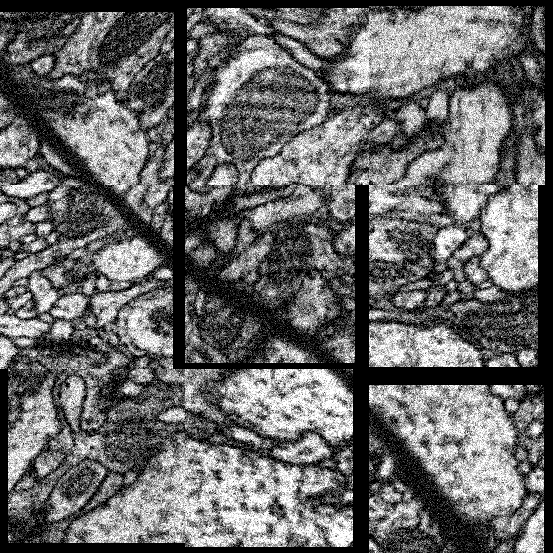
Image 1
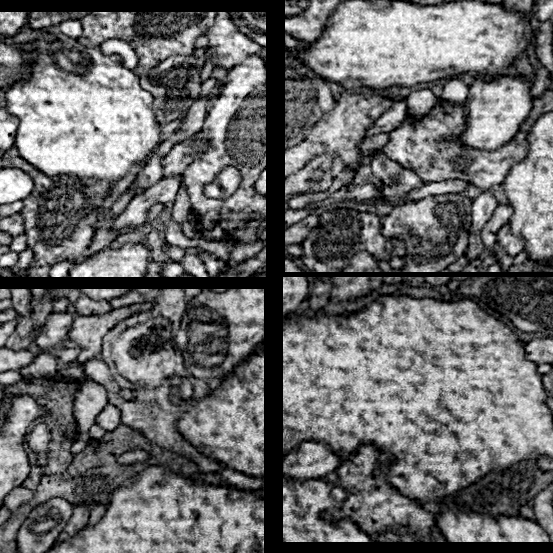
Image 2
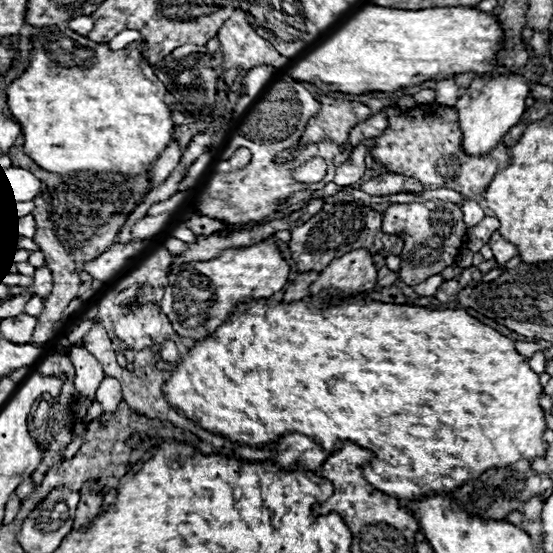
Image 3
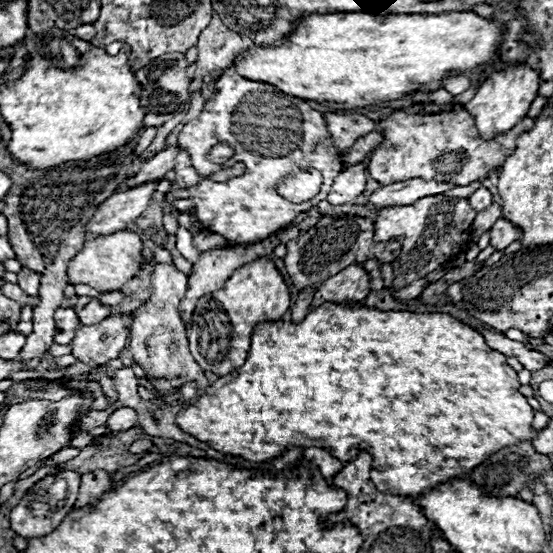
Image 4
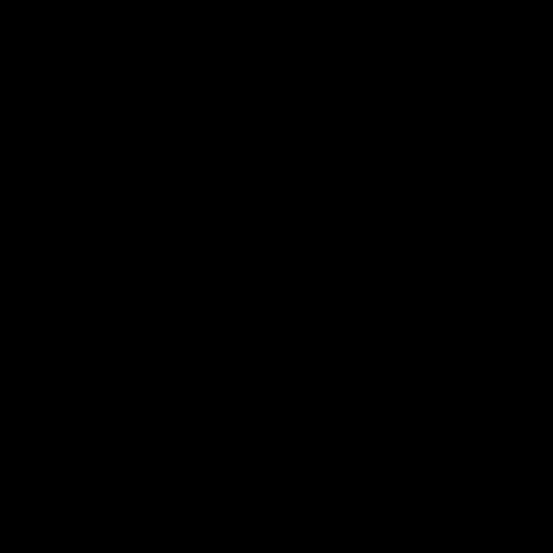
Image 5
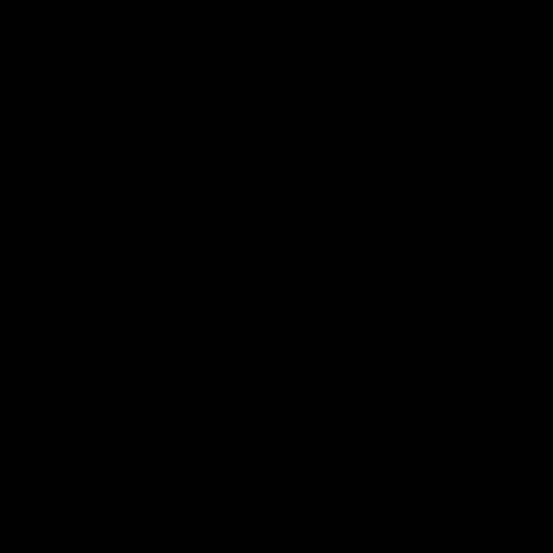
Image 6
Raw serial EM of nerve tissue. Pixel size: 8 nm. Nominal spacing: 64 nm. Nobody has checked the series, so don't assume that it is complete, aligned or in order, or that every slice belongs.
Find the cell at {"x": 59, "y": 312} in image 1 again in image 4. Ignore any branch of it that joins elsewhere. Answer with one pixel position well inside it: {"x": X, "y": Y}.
{"x": 67, "y": 320}

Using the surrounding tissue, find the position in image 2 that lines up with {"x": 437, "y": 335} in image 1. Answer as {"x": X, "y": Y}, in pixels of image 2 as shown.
{"x": 473, "y": 313}

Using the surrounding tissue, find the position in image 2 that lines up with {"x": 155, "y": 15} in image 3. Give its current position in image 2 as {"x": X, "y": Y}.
{"x": 139, "y": 27}

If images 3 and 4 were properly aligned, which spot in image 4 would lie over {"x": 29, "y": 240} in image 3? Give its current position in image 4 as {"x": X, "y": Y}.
{"x": 4, "y": 243}

